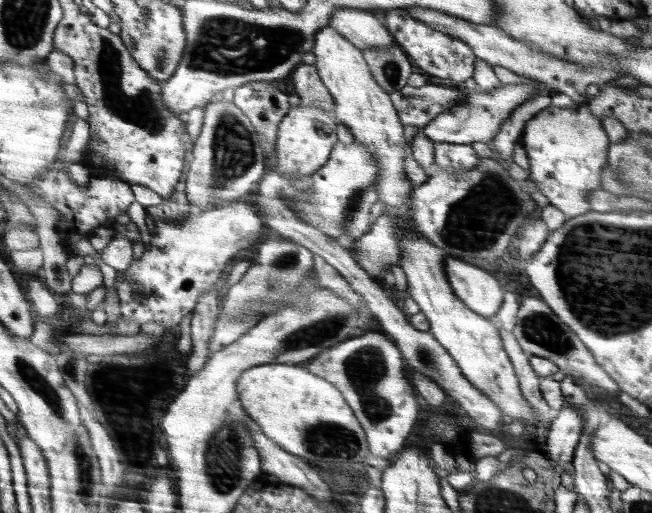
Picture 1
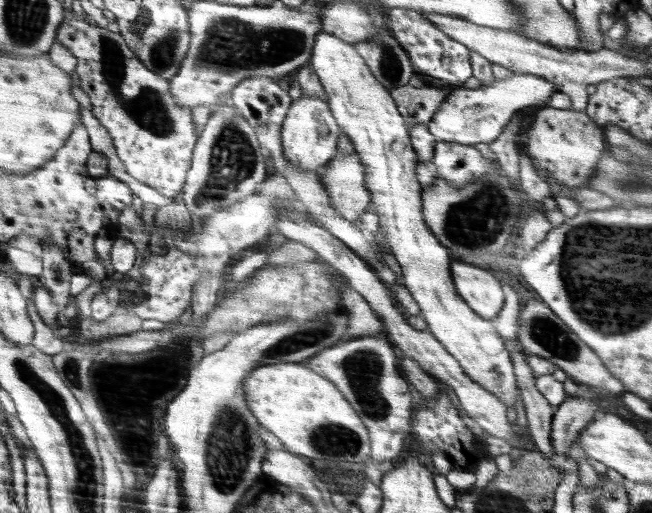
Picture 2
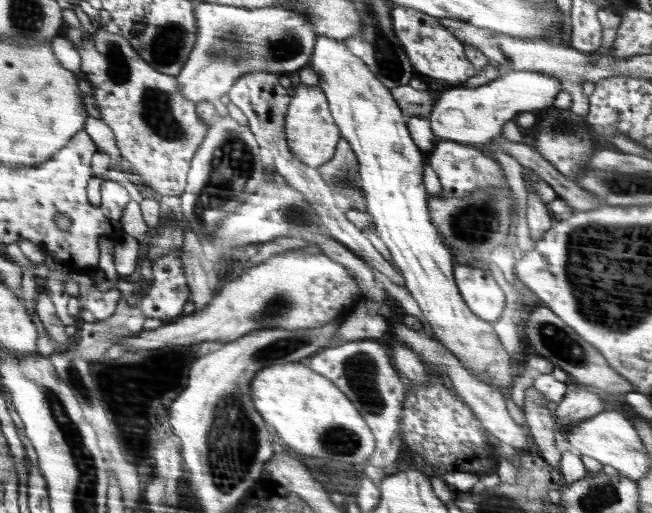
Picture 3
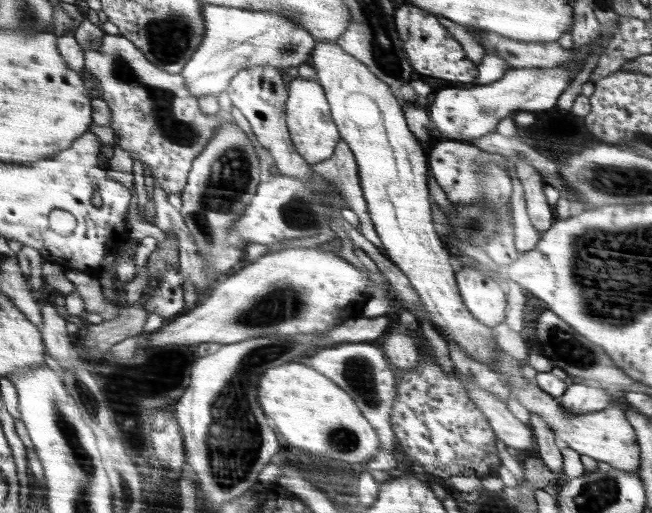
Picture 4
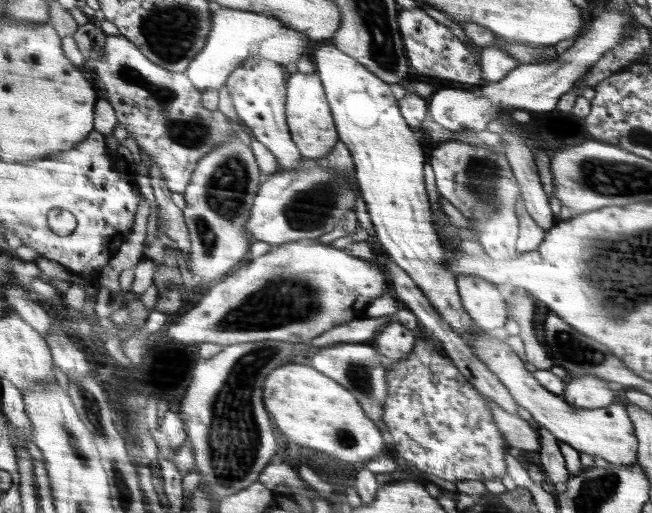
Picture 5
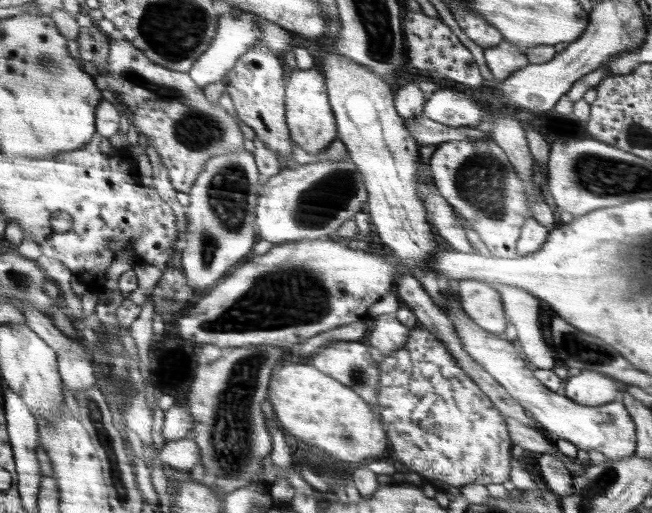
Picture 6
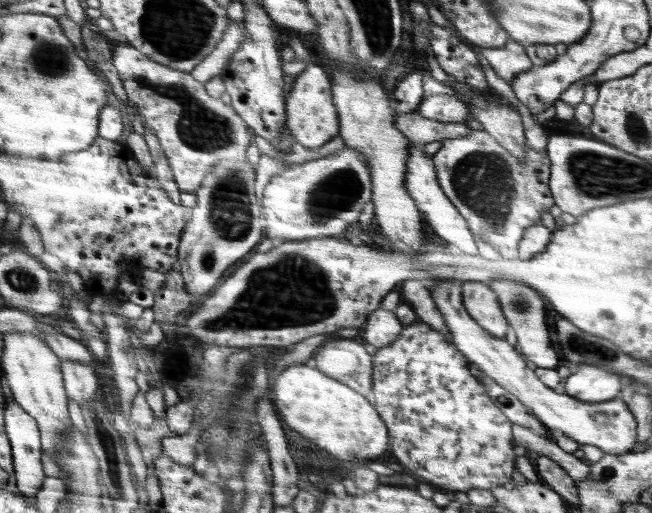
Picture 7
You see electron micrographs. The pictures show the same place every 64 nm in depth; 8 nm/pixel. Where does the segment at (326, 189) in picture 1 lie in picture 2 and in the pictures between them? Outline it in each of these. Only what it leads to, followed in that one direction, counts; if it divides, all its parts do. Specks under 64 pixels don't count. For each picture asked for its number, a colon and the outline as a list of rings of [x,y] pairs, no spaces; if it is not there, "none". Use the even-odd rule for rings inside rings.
2: [[[359,154],[349,158],[335,158],[331,168],[321,174],[331,198],[335,200],[335,208],[345,220],[357,224],[357,218],[363,212],[369,212],[371,206],[371,190],[367,188],[365,164]]]

